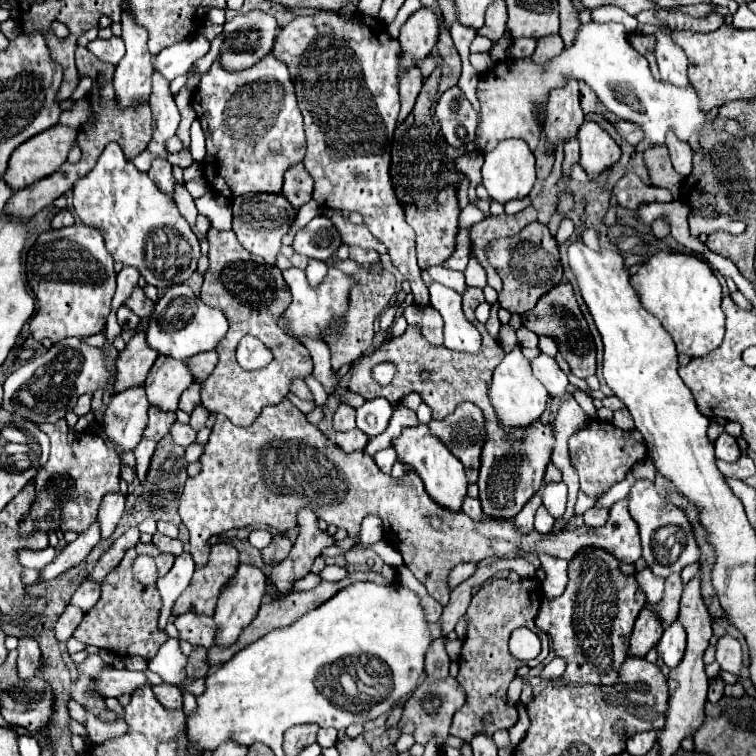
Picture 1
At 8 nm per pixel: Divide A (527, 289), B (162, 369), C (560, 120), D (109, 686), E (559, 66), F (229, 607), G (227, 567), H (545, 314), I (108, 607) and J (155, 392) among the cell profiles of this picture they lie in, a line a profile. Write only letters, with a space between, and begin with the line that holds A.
A
B J
C
D
E
F
G
H
I

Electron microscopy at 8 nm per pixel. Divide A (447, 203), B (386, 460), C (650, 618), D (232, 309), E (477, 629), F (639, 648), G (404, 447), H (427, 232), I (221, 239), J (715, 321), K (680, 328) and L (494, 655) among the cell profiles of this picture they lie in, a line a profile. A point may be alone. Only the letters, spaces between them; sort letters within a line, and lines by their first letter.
A H
B
C F
D I
E L
G
J K

